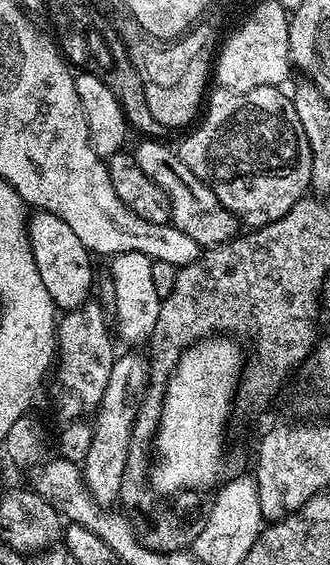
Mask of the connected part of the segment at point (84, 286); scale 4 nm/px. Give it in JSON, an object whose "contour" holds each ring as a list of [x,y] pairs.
{"contour":[[[37,210],[28,217],[27,231],[39,278],[43,278],[43,286],[47,286],[53,305],[62,313],[67,313],[90,303],[95,292],[94,257],[85,249],[83,242],[79,242],[71,226],[67,226],[63,218],[55,218],[55,214]]]}

